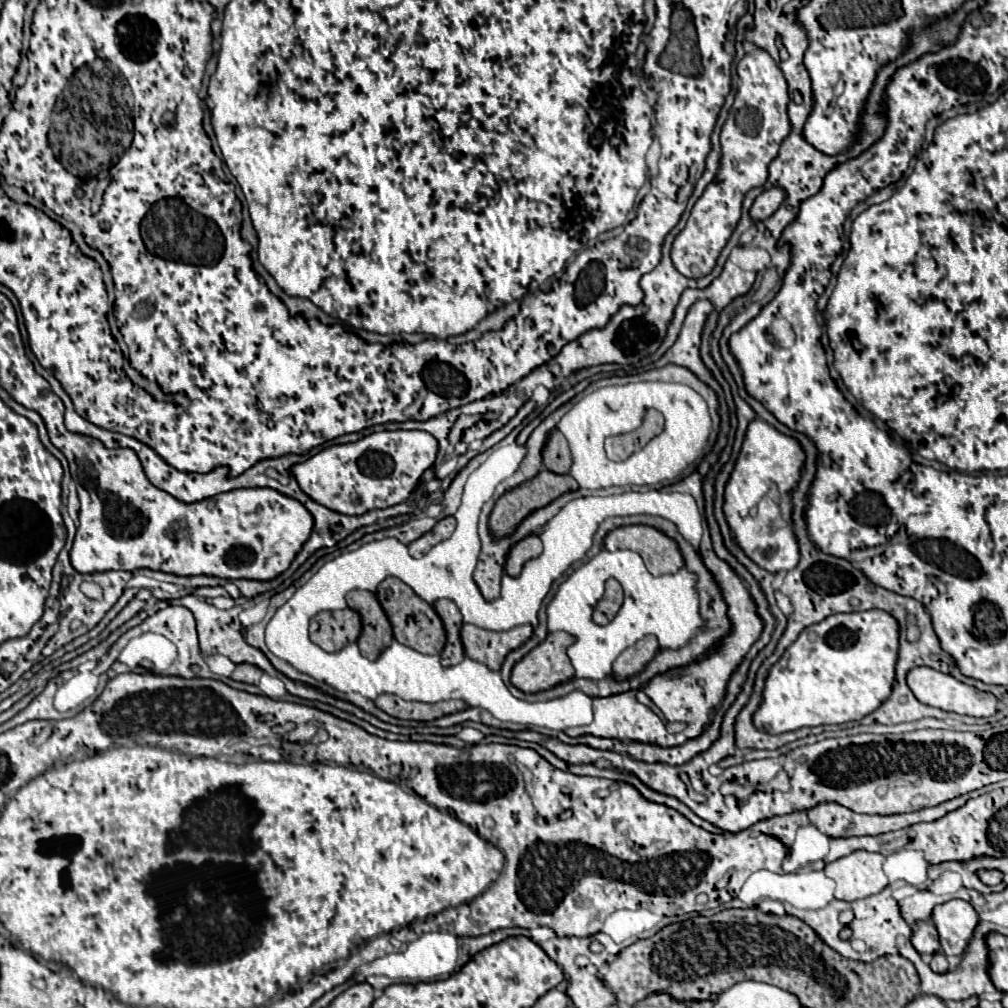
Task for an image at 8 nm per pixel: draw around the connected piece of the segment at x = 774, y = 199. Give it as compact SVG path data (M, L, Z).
M779 187L767 189L755 199L755 203L751 207L751 217L755 221L763 221L763 219L771 217L781 207L781 203L783 203L783 191L779 191Z

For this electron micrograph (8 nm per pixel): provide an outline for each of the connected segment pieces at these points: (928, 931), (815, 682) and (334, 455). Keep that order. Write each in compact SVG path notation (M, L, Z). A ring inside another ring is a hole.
M917 923L917 931L913 931L911 943L913 943L913 947L921 955L923 953L933 955L933 953L941 951L941 947L939 947L939 935L937 935L933 923Z
M871 609L859 613L839 613L823 619L817 625L807 627L799 639L785 651L779 663L773 665L765 681L763 703L753 715L757 729L771 735L797 731L801 727L817 725L841 725L849 721L861 721L877 711L893 691L895 663L899 659L899 623L887 611Z
M381 431L371 433L357 443L347 445L333 445L329 449L319 451L305 463L299 463L291 467L299 487L317 503L339 511L343 515L363 515L373 509L387 509L397 503L403 503L409 499L409 495L415 491L421 475L435 463L437 457L437 443L435 437L425 431Z

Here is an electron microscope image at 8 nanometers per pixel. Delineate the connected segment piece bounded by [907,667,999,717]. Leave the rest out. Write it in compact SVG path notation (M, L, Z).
M915 667L915 669L911 669L909 675L907 675L907 683L909 683L911 691L915 693L915 697L921 703L929 705L929 707L937 707L937 709L943 709L943 711L953 711L953 713L969 715L969 717L993 717L997 713L999 699L995 695L977 691L975 687L957 681L953 675L935 671L931 667Z

